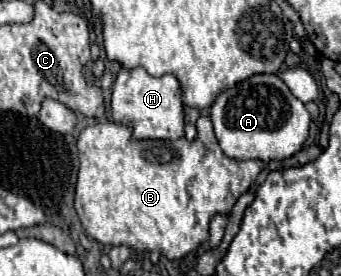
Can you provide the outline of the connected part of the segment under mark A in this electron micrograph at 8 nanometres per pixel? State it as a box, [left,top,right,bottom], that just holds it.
[211,75,309,161]

